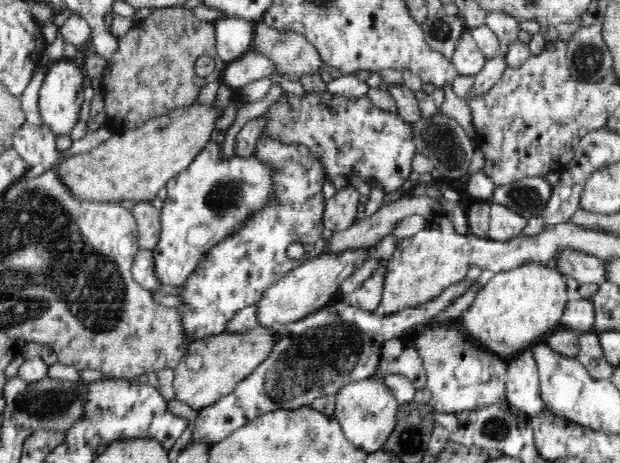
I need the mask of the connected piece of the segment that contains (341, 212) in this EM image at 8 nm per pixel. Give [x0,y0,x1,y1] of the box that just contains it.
[322,184,360,232]

